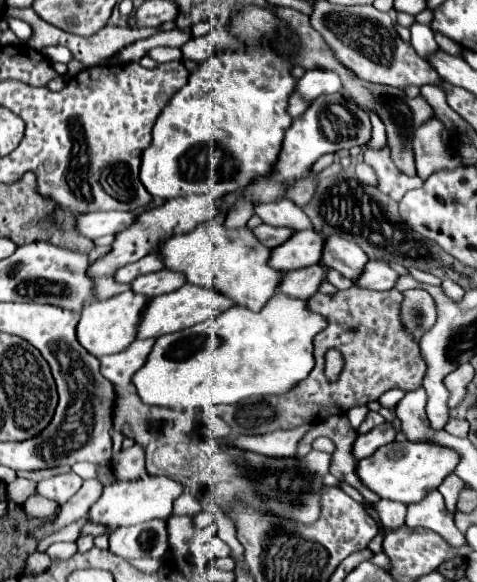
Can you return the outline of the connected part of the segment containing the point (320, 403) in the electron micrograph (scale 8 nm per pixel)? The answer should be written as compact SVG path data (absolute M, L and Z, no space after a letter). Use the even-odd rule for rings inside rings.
M354 285L334 295L316 293L308 299L308 307L324 315L328 327L314 339L316 365L310 377L300 381L290 393L278 397L250 397L240 403L218 405L220 419L224 419L236 435L262 435L276 429L294 429L304 423L320 423L326 415L342 415L356 405L368 405L390 389L420 389L426 375L426 361L422 359L418 343L406 333L400 321L400 305L402 293L396 289L370 291ZM328 349L338 349L346 361L336 383L328 383L324 377L324 353Z

